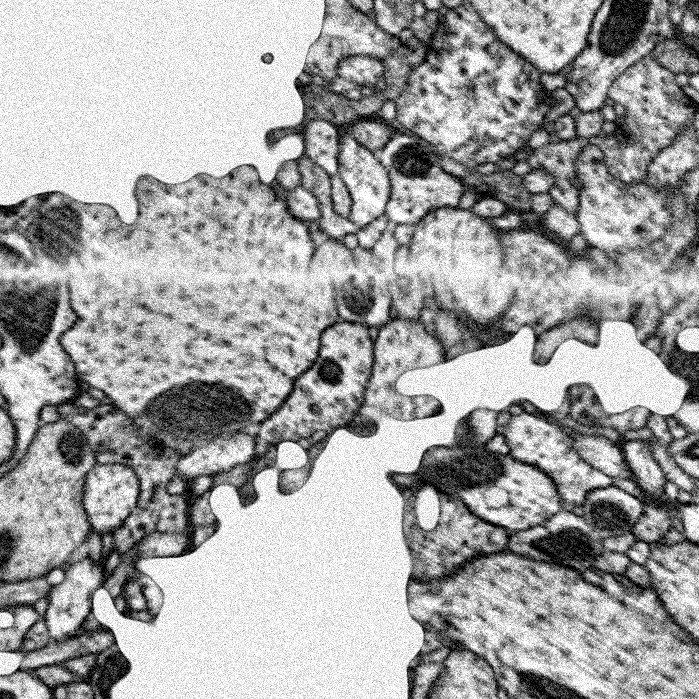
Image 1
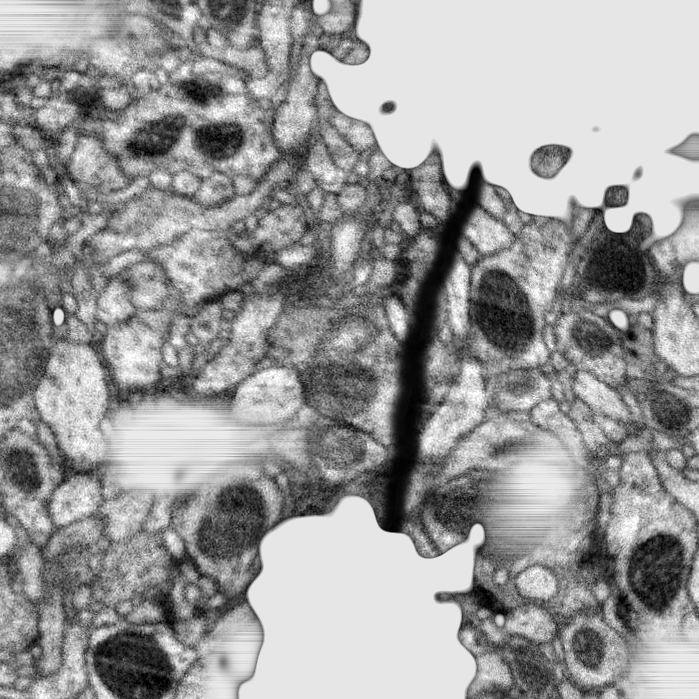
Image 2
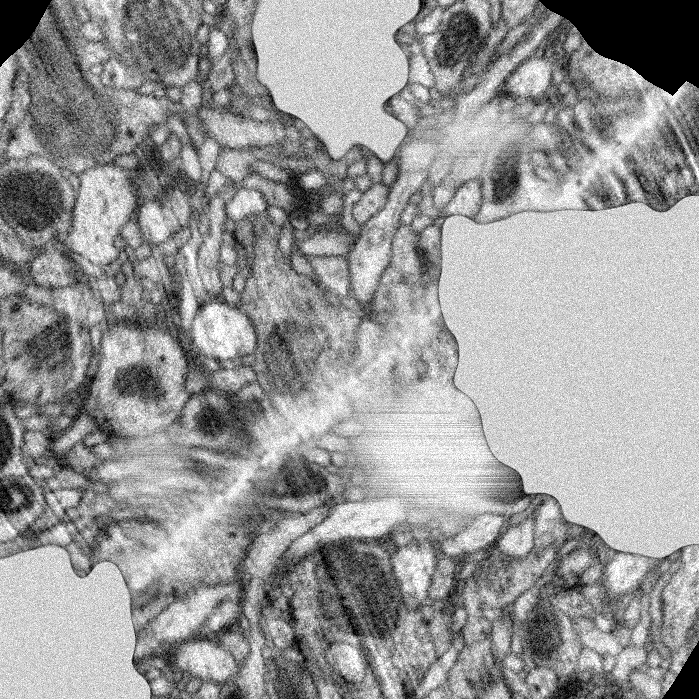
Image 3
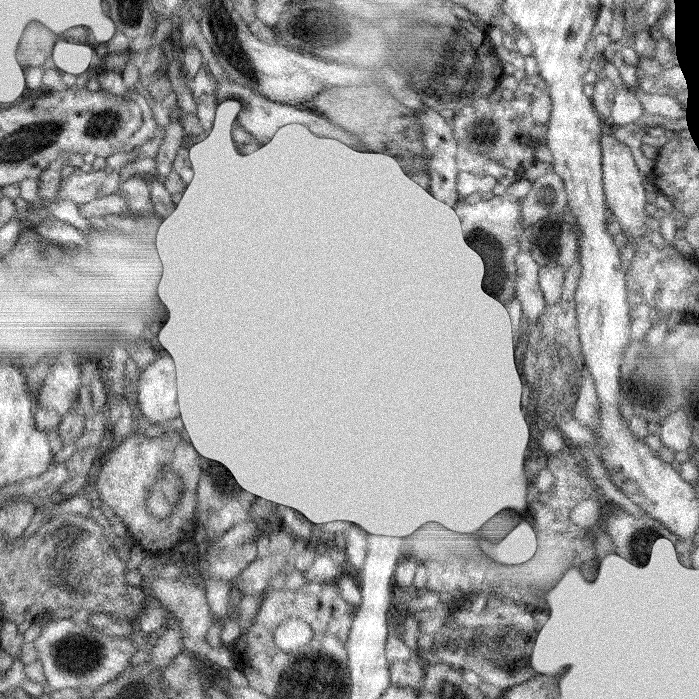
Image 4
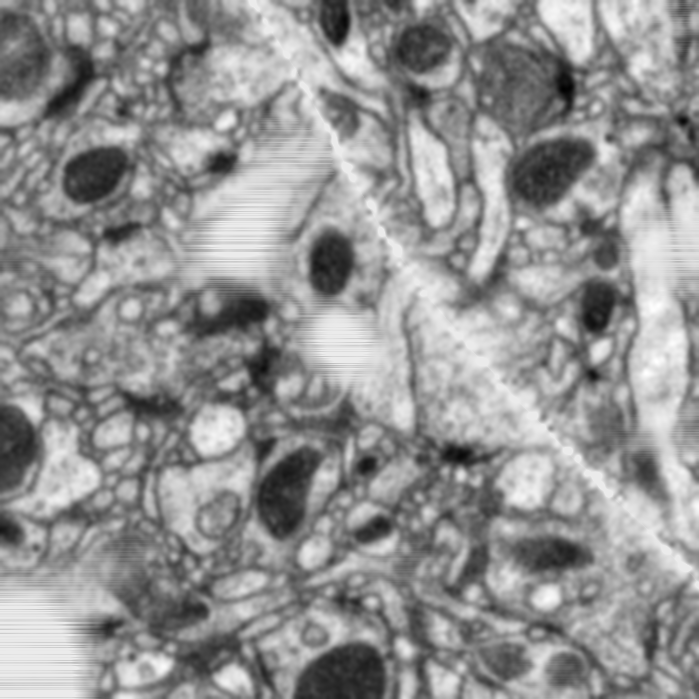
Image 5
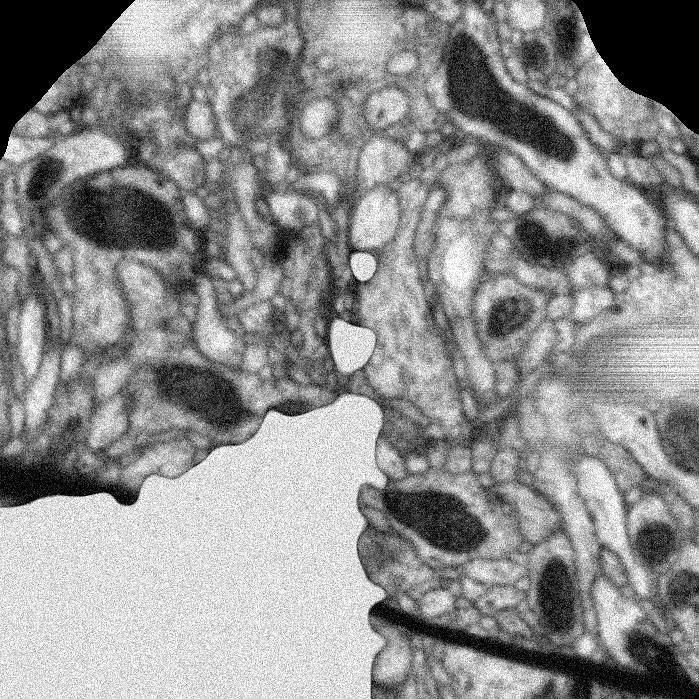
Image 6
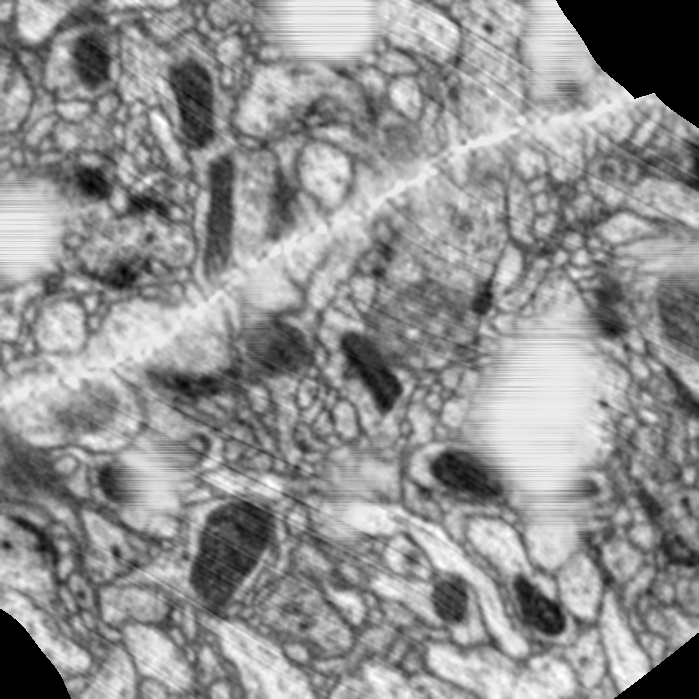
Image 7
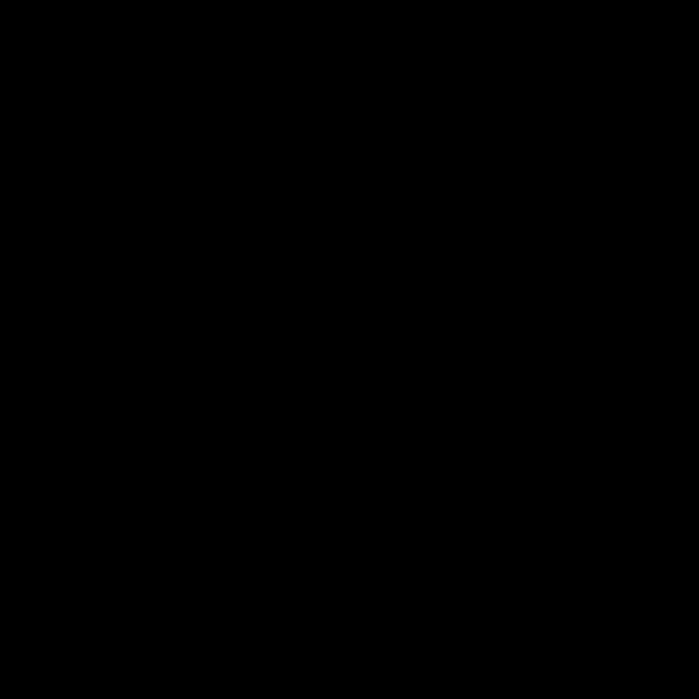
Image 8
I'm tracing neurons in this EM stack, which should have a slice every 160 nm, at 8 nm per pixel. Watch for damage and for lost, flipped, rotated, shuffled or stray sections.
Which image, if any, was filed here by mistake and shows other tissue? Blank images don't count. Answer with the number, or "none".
1

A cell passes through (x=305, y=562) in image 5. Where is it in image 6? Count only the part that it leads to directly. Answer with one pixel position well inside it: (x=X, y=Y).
(x=220, y=343)

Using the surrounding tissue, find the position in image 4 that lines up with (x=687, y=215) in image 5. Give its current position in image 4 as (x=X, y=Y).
(x=612, y=161)

